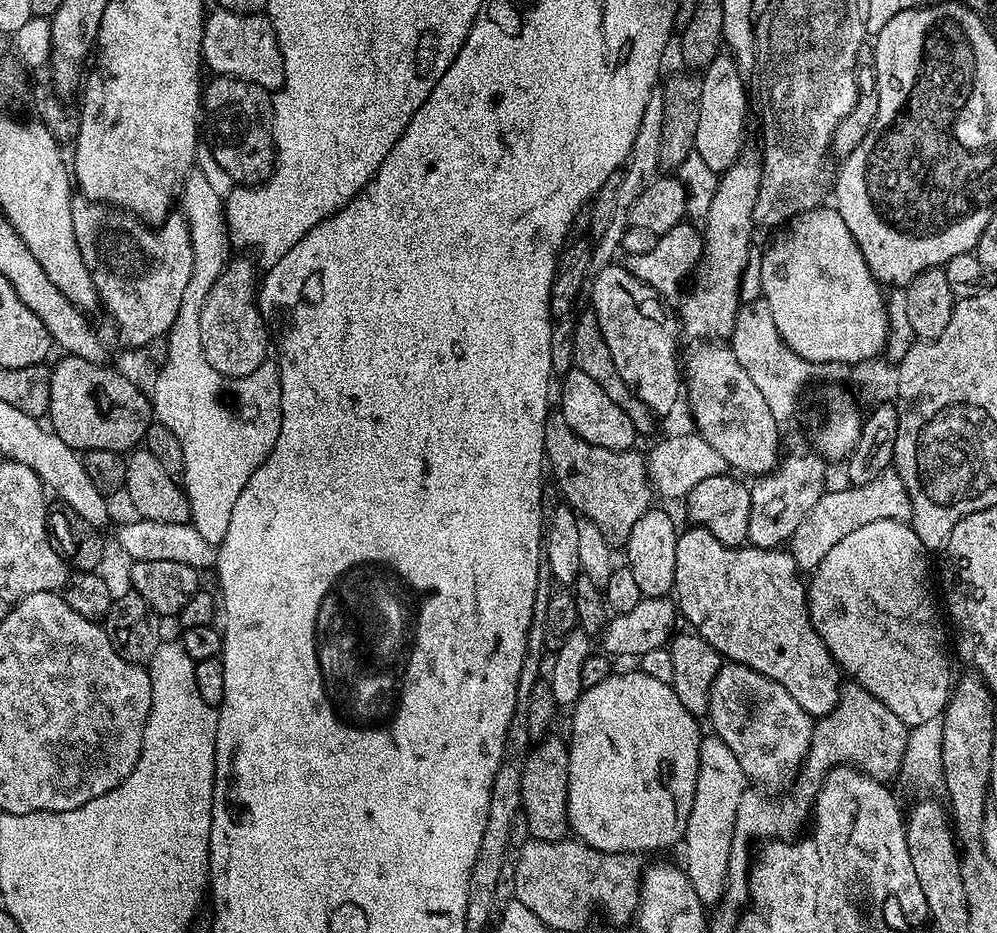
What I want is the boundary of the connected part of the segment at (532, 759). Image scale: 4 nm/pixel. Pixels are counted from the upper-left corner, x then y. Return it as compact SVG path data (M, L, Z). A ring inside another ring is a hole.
M548 734L531 745L521 770L520 807L533 840L563 840L569 835L568 823L568 744Z

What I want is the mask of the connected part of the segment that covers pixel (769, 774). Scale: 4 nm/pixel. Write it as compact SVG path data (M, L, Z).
M721 663L710 686L706 716L712 719L711 731L726 742L749 781L760 786L780 784L799 772L808 753L814 720L778 682L741 664Z

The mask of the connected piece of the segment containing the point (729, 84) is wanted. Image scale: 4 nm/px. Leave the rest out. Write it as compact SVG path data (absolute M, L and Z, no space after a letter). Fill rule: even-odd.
M721 54L703 69L702 98L698 114L698 134L694 151L710 166L710 170L722 174L739 158L744 144L744 119L750 112L750 96L744 93L745 77L736 68L731 55Z

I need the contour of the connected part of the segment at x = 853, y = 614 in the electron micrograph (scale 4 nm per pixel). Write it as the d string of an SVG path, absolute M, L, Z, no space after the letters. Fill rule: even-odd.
M909 531L906 538L908 544L845 542L834 546L834 550L830 550L830 554L826 554L815 572L811 573L806 591L808 616L822 642L826 642L832 659L847 675L848 672L852 675L849 677L855 683L870 690L874 698L894 710L903 724L914 729L922 722L941 717L954 687L954 675L948 669L950 648L944 645L946 624L937 597L936 600L932 597L932 588L928 585L929 549L922 546L918 534Z

